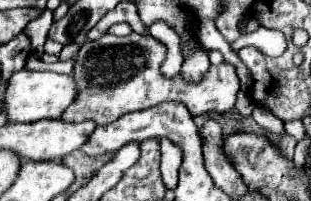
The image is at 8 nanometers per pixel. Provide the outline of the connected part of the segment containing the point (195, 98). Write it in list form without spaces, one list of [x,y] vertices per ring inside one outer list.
[[[106,33],[96,41],[86,41],[80,45],[74,59],[74,81],[78,83],[78,99],[62,113],[66,123],[94,121],[96,125],[106,125],[118,117],[154,107],[164,101],[180,101],[188,111],[218,111],[228,113],[234,109],[236,95],[240,91],[240,79],[230,63],[220,67],[210,67],[202,83],[186,83],[180,75],[168,79],[160,73],[160,63],[166,57],[166,47],[150,35],[130,33],[126,37],[116,37]]]

